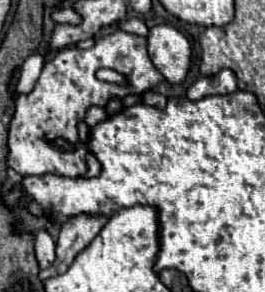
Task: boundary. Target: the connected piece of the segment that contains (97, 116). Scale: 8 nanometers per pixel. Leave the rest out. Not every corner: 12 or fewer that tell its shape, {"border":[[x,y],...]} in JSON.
{"border":[[90,106],[84,120],[92,128],[108,118],[102,106]]}

